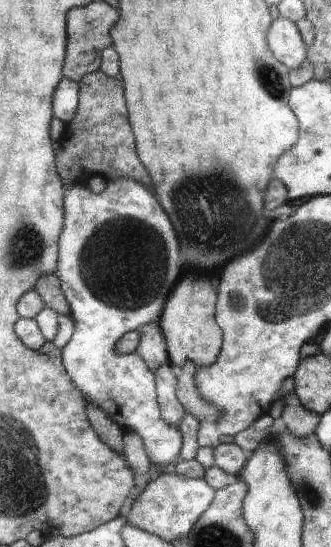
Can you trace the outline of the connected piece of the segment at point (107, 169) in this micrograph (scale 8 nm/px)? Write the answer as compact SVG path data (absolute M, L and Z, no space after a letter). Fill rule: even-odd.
M97 71L81 81L80 104L71 124L71 134L59 150L59 172L67 189L83 184L90 176L102 175L108 180L133 178L153 188L153 178L137 152L137 138L129 120L125 84ZM84 173L84 174L83 174Z

